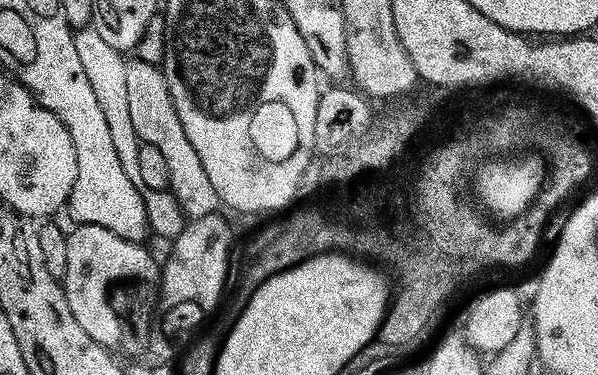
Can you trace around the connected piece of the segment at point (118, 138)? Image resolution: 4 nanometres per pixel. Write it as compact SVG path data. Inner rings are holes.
M82 27L74 34L76 55L80 55L80 63L84 63L84 71L88 74L88 83L92 83L92 91L96 91L96 99L100 102L100 111L104 111L104 120L108 123L108 132L112 135L112 147L116 147L116 155L120 155L120 167L124 167L124 175L132 179L132 183L142 190L142 198L146 204L146 224L158 237L173 239L184 228L184 214L178 200L169 191L157 193L151 189L144 189L144 182L140 180L140 170L136 160L136 151L140 144L136 135L136 127L132 127L132 119L128 112L128 86L124 80L127 58L119 50L108 47L104 39L93 27Z

